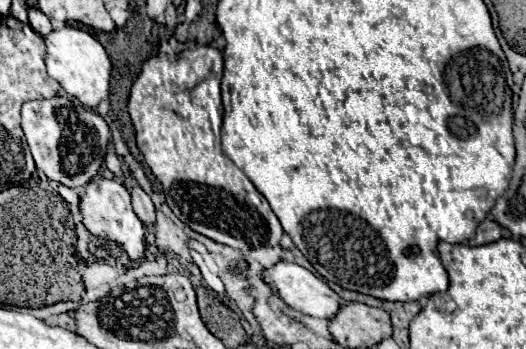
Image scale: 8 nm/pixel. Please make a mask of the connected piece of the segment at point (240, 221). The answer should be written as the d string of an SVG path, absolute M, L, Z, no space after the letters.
M210 45L184 49L174 57L150 57L132 85L128 113L146 165L164 185L166 203L194 231L234 249L278 245L284 233L268 201L222 153L222 53Z

